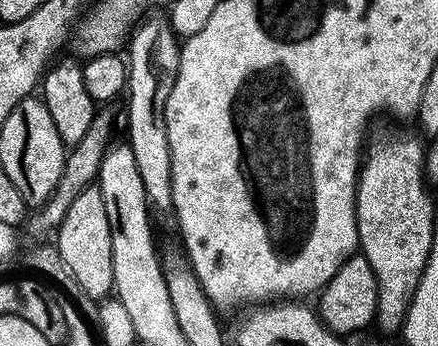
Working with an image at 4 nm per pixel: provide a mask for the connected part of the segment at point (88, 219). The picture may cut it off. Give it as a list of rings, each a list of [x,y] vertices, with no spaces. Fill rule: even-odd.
[[[97,185],[90,186],[76,200],[72,200],[72,205],[68,212],[64,212],[64,220],[56,229],[56,245],[63,260],[68,262],[69,267],[84,290],[85,297],[105,299],[114,287],[113,260],[112,260],[112,228],[108,224],[107,209],[104,208],[104,199]]]

